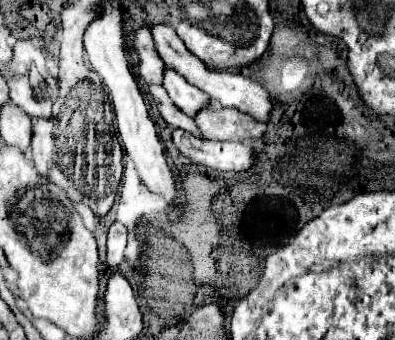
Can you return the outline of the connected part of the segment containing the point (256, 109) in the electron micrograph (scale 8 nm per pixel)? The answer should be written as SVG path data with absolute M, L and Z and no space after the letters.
M151 25L151 35L153 35L153 43L155 43L155 49L159 53L159 57L163 59L163 63L171 69L175 69L179 75L183 75L191 85L199 87L201 91L205 91L215 103L219 105L225 105L225 107L237 107L239 111L245 111L249 113L251 117L259 119L259 121L267 121L269 113L271 113L271 99L269 99L269 93L257 85L255 81L239 75L239 73L229 73L229 71L211 71L207 69L195 55L191 55L183 41L175 35L175 29L169 27L169 25Z

